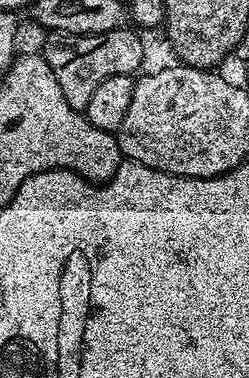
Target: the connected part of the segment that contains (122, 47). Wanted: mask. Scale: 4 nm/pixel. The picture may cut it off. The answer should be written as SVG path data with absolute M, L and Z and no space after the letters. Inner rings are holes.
M127 26L108 30L104 34L92 34L91 36L71 36L62 38L59 44L54 44L44 52L48 66L52 74L56 74L56 82L60 82L60 90L64 90L64 98L68 98L68 106L84 110L88 106L88 98L92 98L92 93L96 91L96 86L104 82L104 78L113 76L134 76L139 71L142 59L146 56L146 48L142 45L142 40L137 36L139 33L133 27Z

